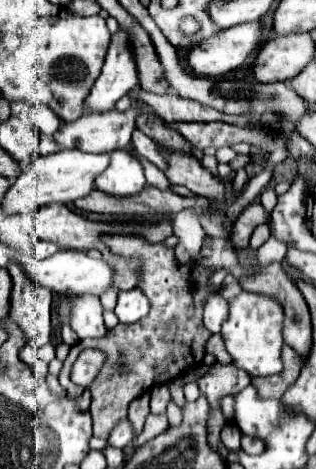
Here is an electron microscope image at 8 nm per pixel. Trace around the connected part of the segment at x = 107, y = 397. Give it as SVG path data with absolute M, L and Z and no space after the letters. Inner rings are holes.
M105 233L101 235L101 241L109 247L111 253L125 257L125 259L137 259L137 289L141 289L151 303L149 315L145 315L141 321L109 329L109 333L101 339L81 339L75 343L63 363L59 381L69 381L71 367L79 355L79 351L87 347L97 347L107 353L107 361L91 385L91 417L93 417L93 435L107 439L113 425L127 417L127 407L133 399L149 391L157 383L167 383L185 369L191 369L199 365L205 357L205 343L211 337L211 333L203 325L203 307L209 299L209 283L213 277L213 271L199 263L181 265L173 253L173 249L165 247L163 243L149 243L141 235L123 235L123 233ZM123 359L125 365L129 365L129 373L115 373L117 361Z

